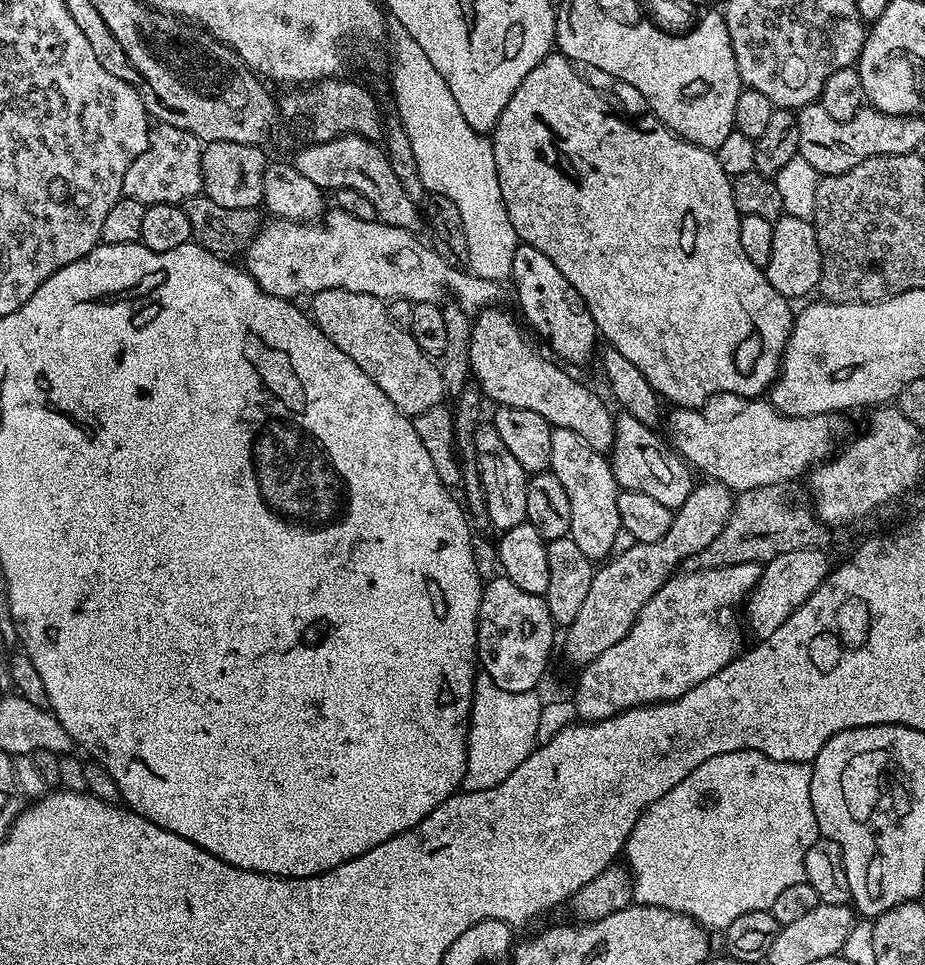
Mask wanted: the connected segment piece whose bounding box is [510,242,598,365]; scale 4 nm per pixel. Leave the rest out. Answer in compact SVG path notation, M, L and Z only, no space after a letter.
M523 242L517 243L510 284L516 287L516 300L525 318L532 323L533 330L557 352L555 355L561 361L569 360L564 361L569 365L580 364L591 358L592 351L594 356L598 341L594 318L578 290L570 286L566 274L562 274L562 270L558 270L558 266L554 266L554 262L542 254L542 250Z

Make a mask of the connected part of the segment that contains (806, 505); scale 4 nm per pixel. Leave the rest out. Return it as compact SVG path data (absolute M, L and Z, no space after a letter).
M787 483L758 486L754 490L742 491L735 495L731 516L726 526L722 528L722 533L718 534L717 538L714 538L714 541L698 554L684 560L682 566L685 571L698 572L702 569L721 568L728 565L760 564L778 558L778 554L786 554L790 550L819 545L820 531L822 531L822 525L814 515L807 495L799 496Z

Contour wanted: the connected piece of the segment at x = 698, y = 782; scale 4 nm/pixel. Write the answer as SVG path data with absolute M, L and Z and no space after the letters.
M734 750L730 754L718 754L698 770L694 770L674 790L662 794L655 802L646 808L638 818L634 830L630 834L628 843L625 844L623 855L628 856L627 867L632 873L632 895L635 903L646 906L662 906L666 910L674 910L694 918L700 925L709 930L723 930L734 922L734 918L742 918L742 914L750 914L754 910L767 912L774 906L774 898L786 890L786 886L798 886L805 883L804 863L806 850L814 846L818 839L818 829L814 818L814 806L810 802L810 782L812 781L811 763L799 764L798 762L778 762L774 758L766 758L766 754L746 750Z

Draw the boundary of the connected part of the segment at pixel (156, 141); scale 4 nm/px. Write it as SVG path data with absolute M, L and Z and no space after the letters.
M157 123L149 131L148 145L134 162L130 162L130 170L126 170L126 178L122 182L123 195L134 198L143 204L178 204L191 196L203 193L202 178L202 141L194 134L182 130L178 126Z

